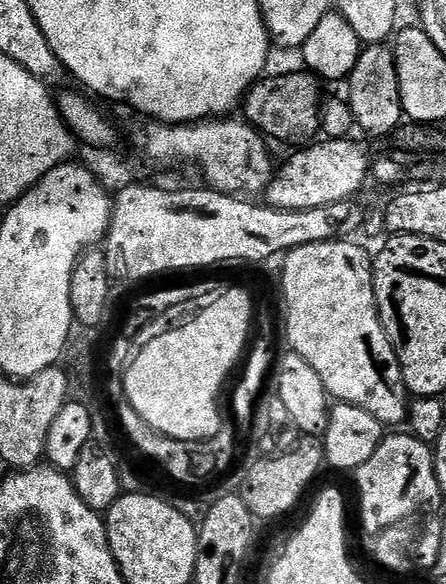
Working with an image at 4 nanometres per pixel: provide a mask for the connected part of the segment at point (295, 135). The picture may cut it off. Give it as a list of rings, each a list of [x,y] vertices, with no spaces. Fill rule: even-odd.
[[[307,71],[299,72],[284,73],[281,77],[265,76],[248,90],[242,102],[247,124],[259,129],[265,138],[291,147],[315,142],[322,129],[321,82]]]

